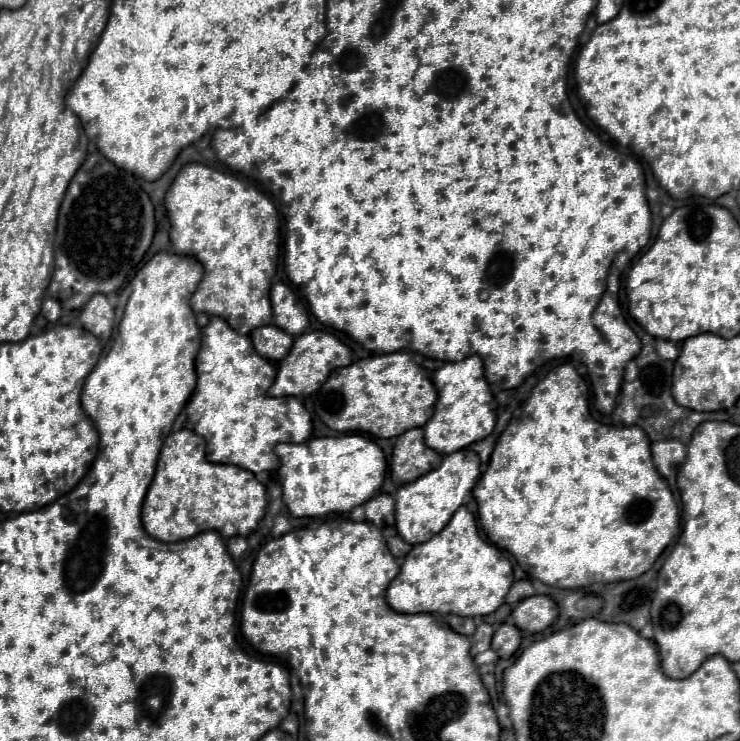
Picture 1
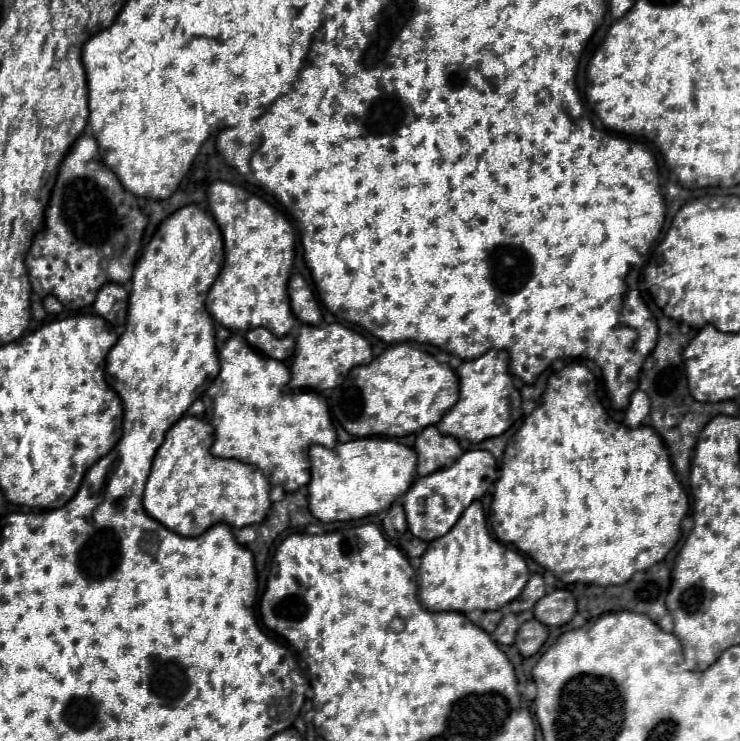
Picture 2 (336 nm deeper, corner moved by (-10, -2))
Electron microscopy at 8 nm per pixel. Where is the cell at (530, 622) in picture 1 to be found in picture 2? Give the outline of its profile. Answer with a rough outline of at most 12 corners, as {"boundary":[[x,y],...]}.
{"boundary":[[553,590],[535,604],[535,620],[563,626],[577,612],[569,590]]}

